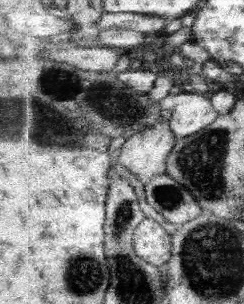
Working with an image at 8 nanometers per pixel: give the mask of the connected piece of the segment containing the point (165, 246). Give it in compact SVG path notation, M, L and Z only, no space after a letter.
M146 219L134 232L136 253L148 263L161 268L171 261L172 237L160 223Z

